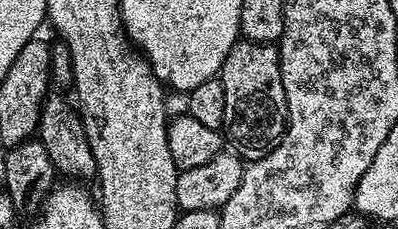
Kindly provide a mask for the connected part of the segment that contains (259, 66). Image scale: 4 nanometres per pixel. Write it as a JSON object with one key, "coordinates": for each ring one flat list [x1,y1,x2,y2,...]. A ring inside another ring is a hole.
{"coordinates":[[240,38,233,49,229,49,229,57,225,57,223,69,217,77,225,89,225,121,222,130,226,138,230,142,232,139,240,147,240,152,266,153,277,146,287,127,287,102,285,85,281,85,278,46]]}

